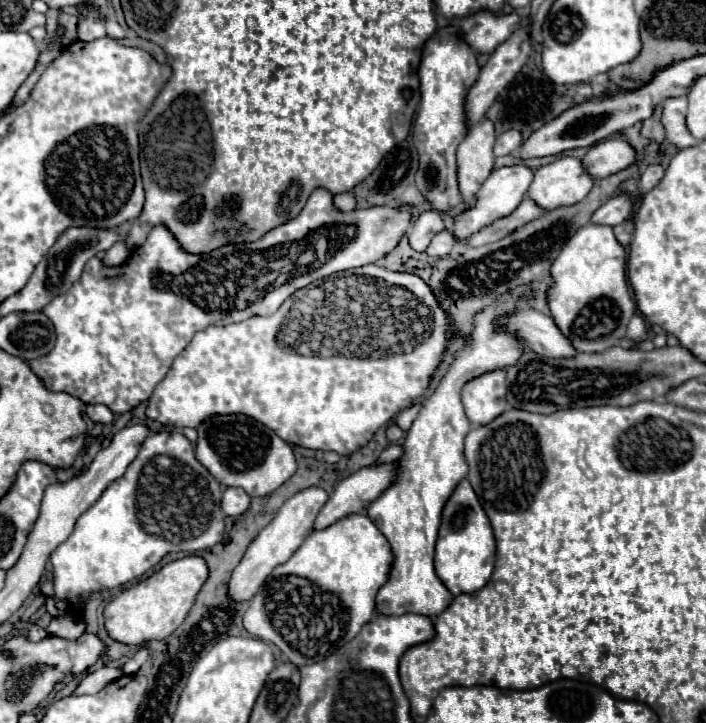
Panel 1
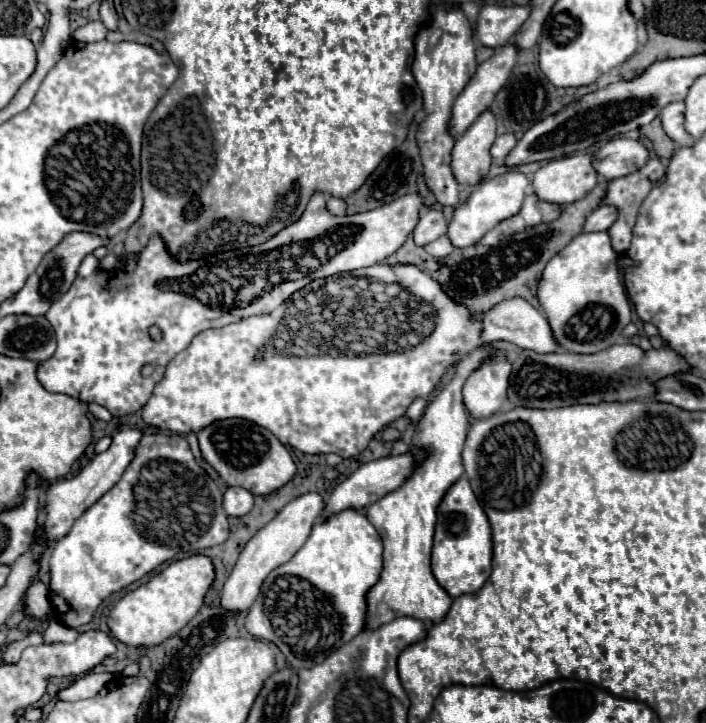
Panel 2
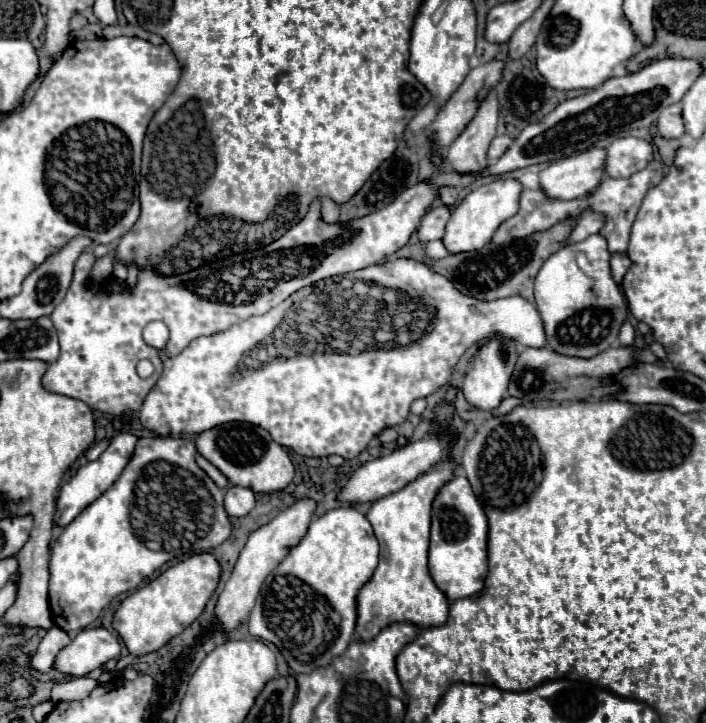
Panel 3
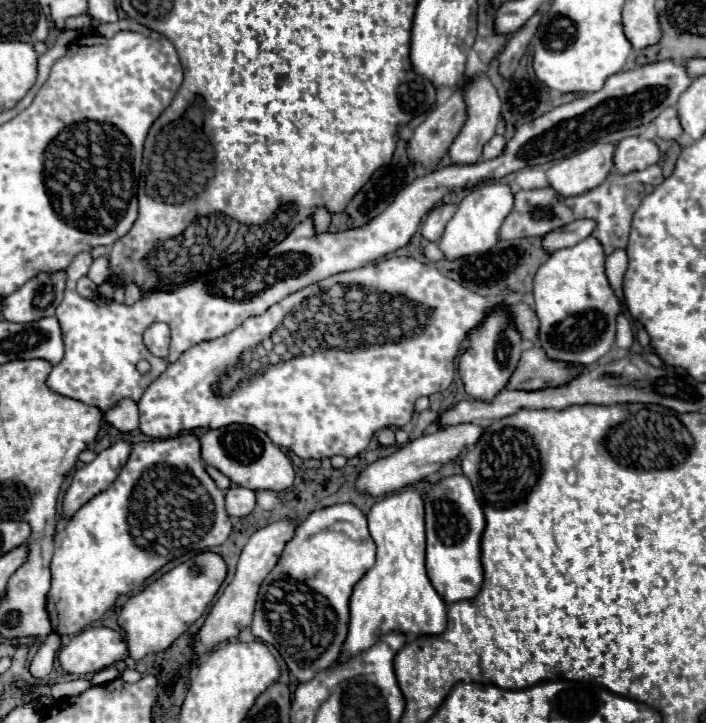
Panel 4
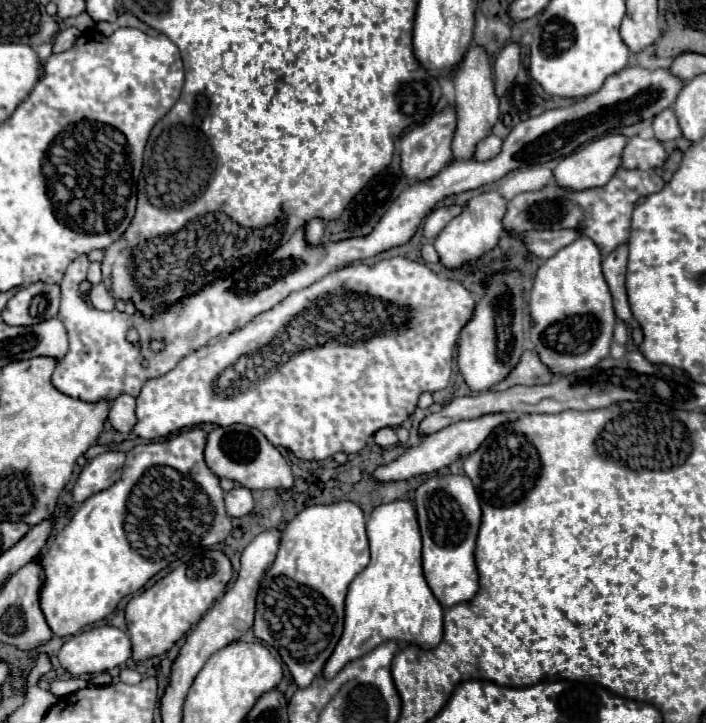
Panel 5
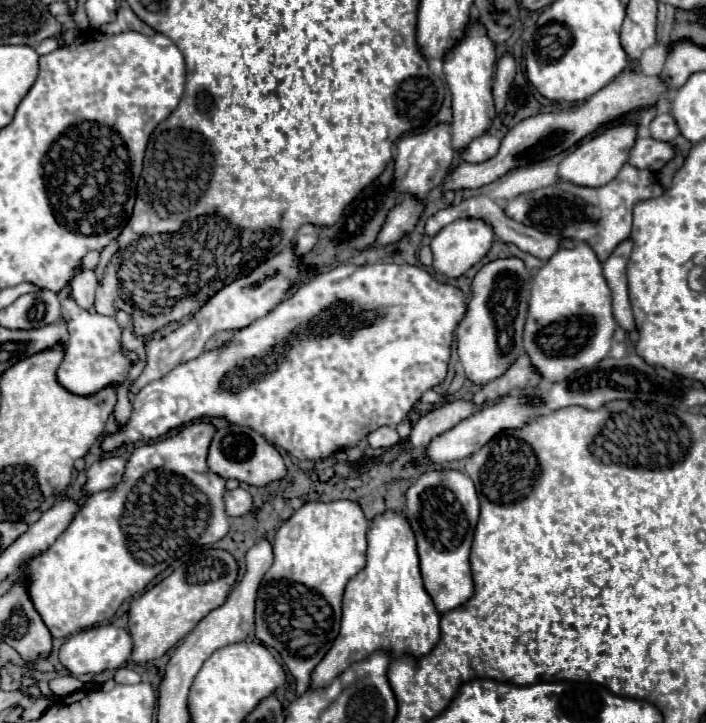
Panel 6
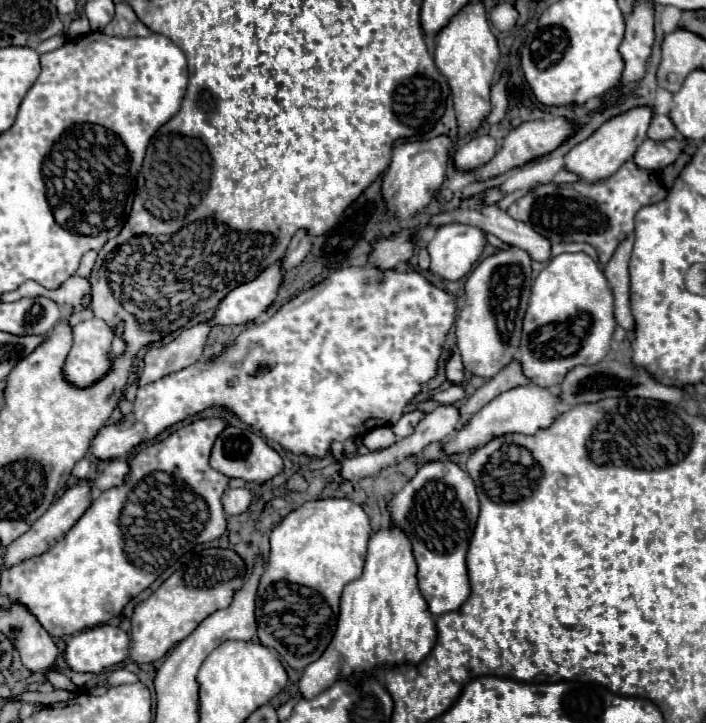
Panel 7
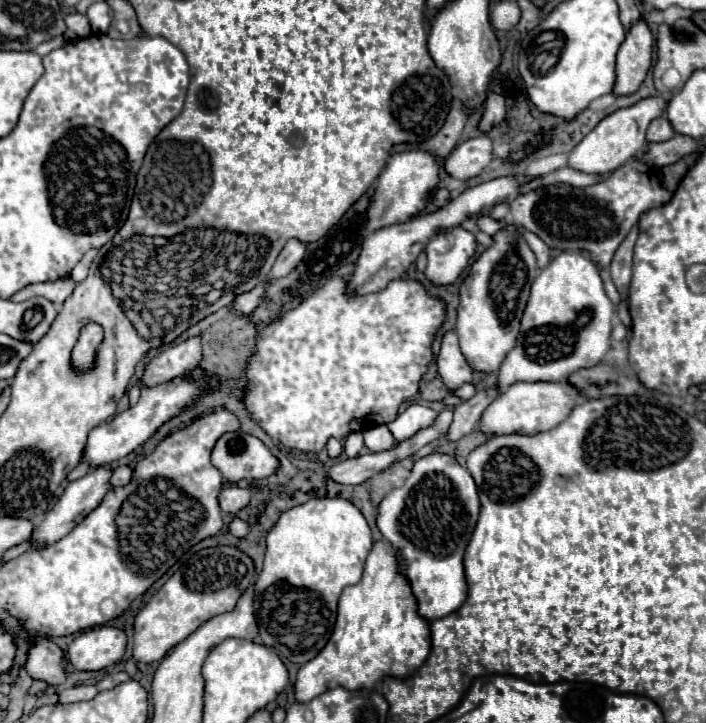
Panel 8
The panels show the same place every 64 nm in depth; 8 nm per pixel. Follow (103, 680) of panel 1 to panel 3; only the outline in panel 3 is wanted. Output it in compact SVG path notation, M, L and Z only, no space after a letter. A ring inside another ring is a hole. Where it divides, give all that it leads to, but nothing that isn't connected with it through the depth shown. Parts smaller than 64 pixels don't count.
M83 676L79 678L73 678L64 683L56 683L51 691L52 702L60 702L60 700L66 700L66 702L72 702L72 700L82 700L86 698L100 682L90 678L90 676Z

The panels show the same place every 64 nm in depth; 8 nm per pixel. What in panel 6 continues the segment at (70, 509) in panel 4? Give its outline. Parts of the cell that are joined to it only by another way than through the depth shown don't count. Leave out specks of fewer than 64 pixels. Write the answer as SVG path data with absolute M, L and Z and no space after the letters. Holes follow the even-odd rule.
M108 456L98 462L94 462L86 470L86 484L82 486L84 494L94 494L100 490L108 490L116 486L124 474L124 460L120 456Z

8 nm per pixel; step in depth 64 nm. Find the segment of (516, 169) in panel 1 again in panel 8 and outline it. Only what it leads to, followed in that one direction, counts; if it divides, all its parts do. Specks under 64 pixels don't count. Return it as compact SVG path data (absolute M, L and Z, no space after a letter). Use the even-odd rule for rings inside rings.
M454 226L432 236L426 244L428 280L432 280L434 284L452 284L454 280L458 280L462 270L470 264L476 246L478 242L474 232L468 232L462 226Z

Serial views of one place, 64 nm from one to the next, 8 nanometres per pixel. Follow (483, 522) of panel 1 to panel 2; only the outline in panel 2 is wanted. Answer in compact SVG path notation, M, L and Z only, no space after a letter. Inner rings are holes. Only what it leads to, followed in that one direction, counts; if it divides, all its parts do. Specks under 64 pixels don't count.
M460 478L438 508L438 524L432 548L432 572L438 584L452 596L478 592L492 572L492 532L484 510L474 496L468 478Z

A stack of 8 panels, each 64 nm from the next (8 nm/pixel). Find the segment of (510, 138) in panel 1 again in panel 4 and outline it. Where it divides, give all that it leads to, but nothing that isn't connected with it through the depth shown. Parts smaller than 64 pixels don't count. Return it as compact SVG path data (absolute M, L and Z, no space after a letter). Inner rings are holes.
M494 136L486 146L484 146L484 160L492 160L492 158L496 158L496 156L500 156L502 154L502 150L504 150L504 146L506 146L506 138L504 136Z

